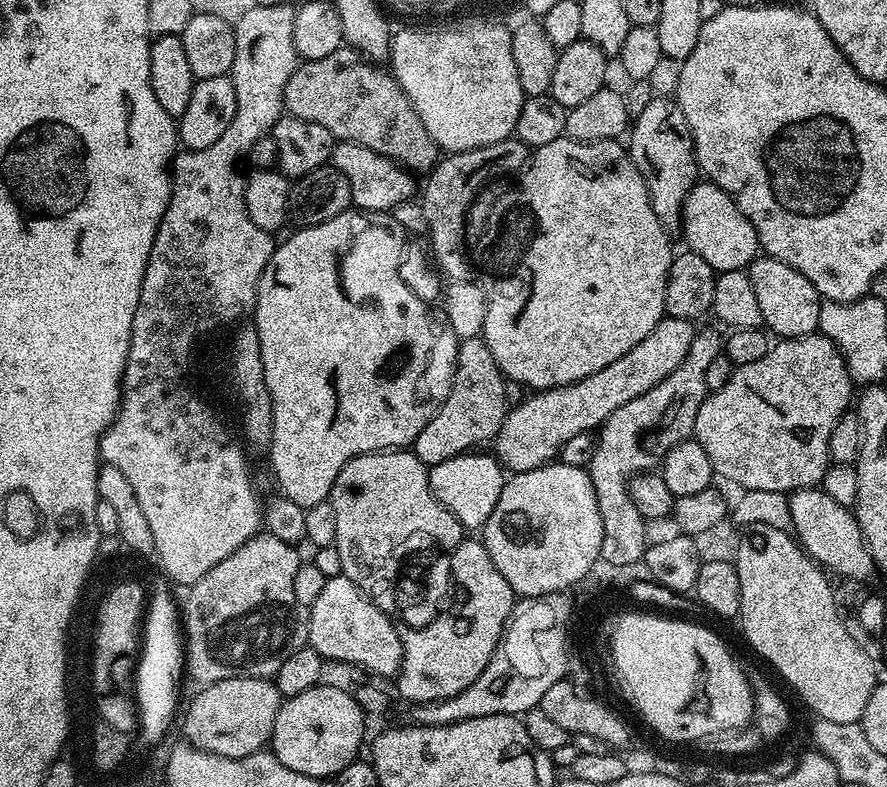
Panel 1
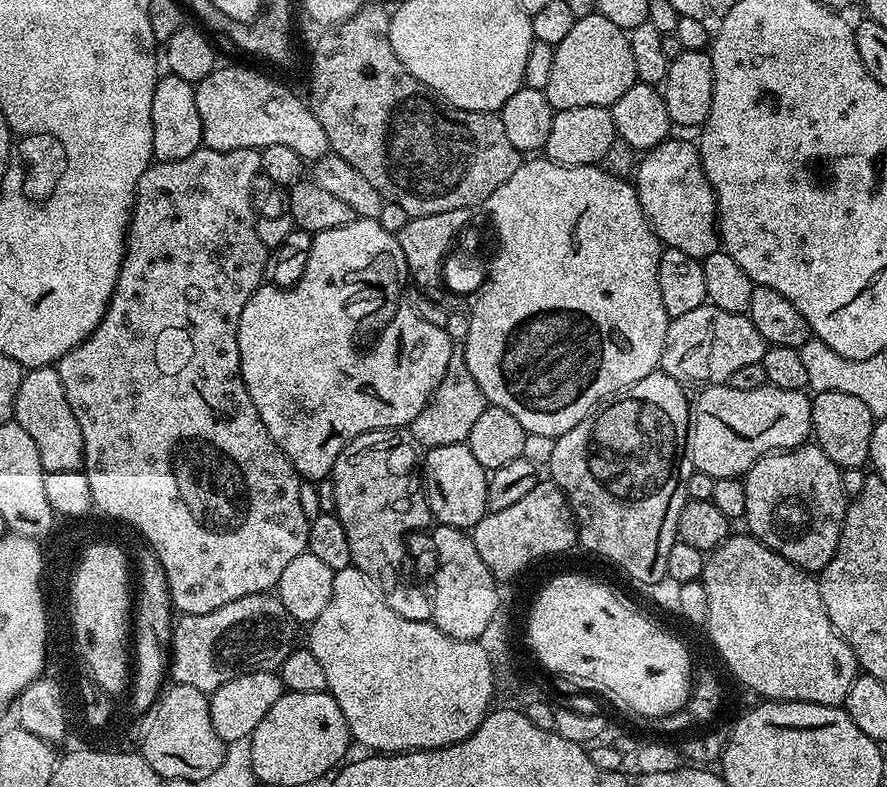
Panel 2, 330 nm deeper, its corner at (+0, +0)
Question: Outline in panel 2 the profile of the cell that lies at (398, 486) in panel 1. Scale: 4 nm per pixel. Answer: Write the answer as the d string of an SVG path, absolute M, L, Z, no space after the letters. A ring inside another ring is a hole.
M407 427L379 428L362 434L351 440L342 450L342 454L338 454L338 462L332 468L330 479L336 495L334 515L342 522L346 536L350 538L353 565L370 574L373 580L382 585L383 591L387 593L390 610L394 610L394 614L402 614L402 618L411 620L431 621L432 601L427 591L424 593L416 588L408 588L405 592L392 592L400 580L400 567L404 564L404 539L419 528L427 529L434 520L428 505L426 484L422 479L422 449L419 442L412 437Z

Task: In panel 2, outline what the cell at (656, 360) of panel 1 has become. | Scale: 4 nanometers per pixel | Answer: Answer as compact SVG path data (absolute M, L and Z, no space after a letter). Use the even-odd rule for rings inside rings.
M706 302L698 306L698 310L689 310L669 319L660 368L685 386L715 386L728 381L734 370L742 370L742 366L747 364L761 363L765 347L762 334L758 334L754 322L747 315L727 312Z

